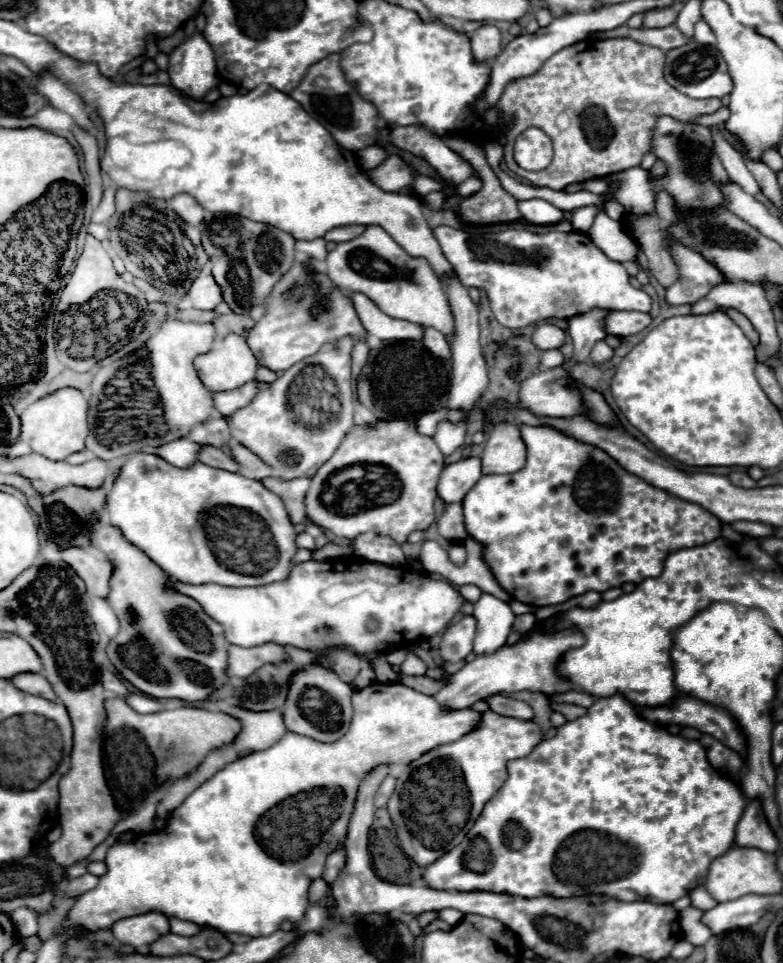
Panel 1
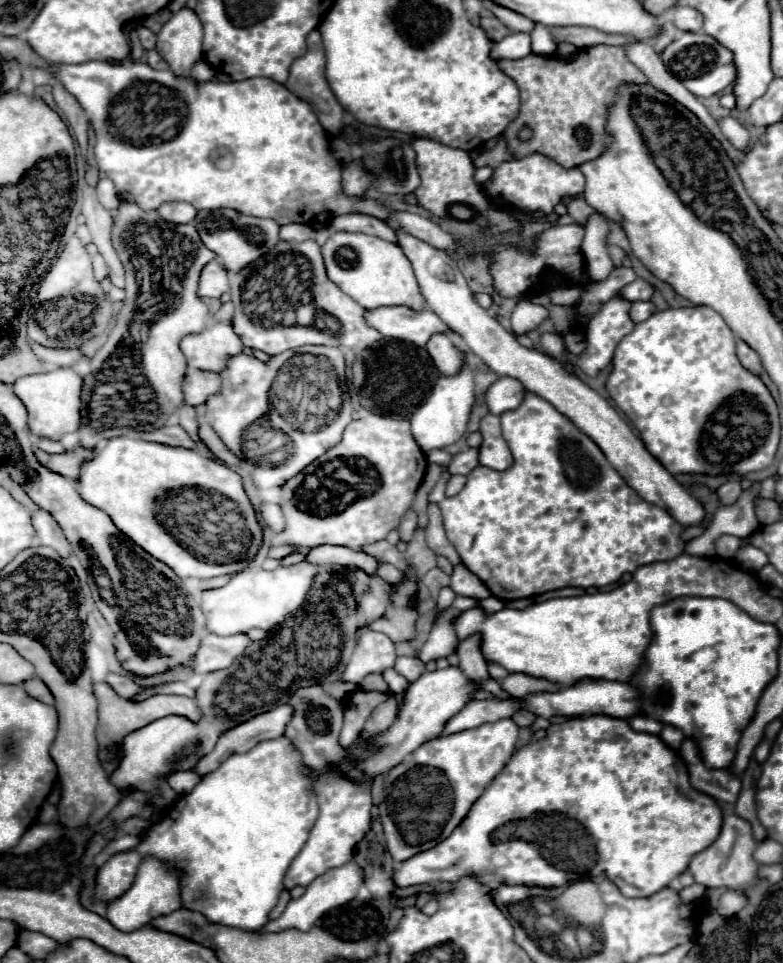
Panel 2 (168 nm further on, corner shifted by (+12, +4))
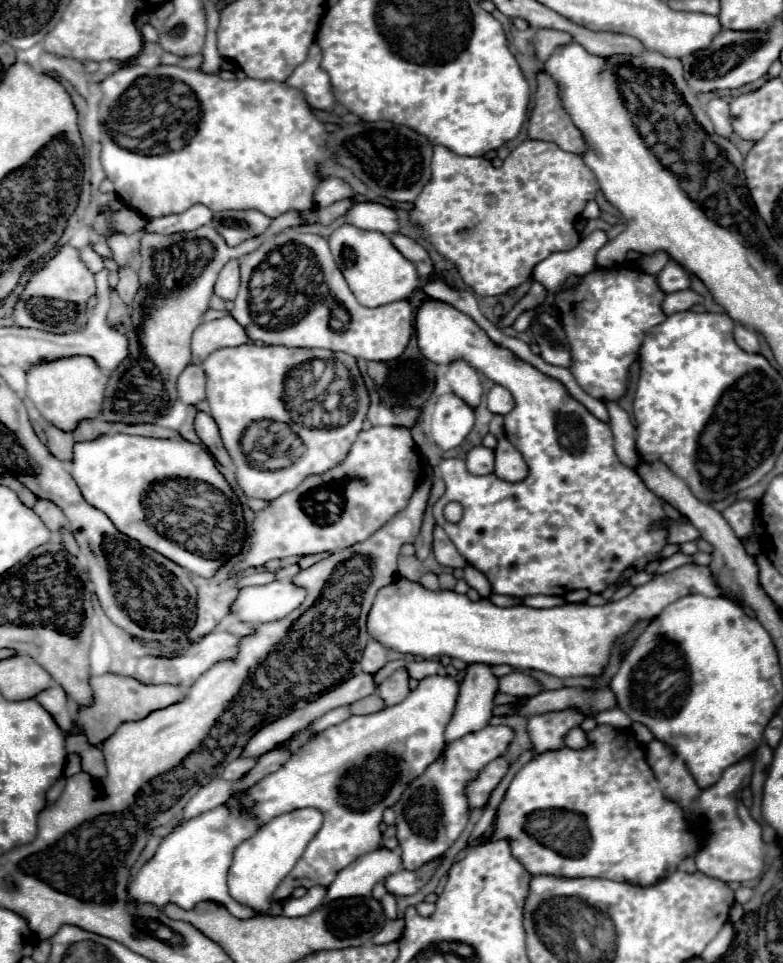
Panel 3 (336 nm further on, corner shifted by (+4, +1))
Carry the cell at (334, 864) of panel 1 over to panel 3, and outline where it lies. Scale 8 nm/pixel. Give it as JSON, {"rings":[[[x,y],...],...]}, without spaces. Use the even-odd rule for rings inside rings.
{"rings":[[[428,676],[428,678],[420,680],[418,688],[412,690],[400,704],[394,704],[392,708],[384,708],[384,710],[368,714],[368,716],[350,716],[348,720],[318,732],[312,740],[308,740],[308,744],[304,744],[304,748],[300,748],[300,752],[292,754],[276,772],[264,776],[258,784],[254,784],[244,794],[240,794],[236,800],[236,806],[222,804],[220,808],[208,810],[208,812],[184,822],[174,832],[170,832],[158,846],[154,858],[150,862],[146,862],[140,868],[140,872],[136,874],[136,878],[132,880],[132,884],[128,888],[130,900],[132,902],[150,902],[150,904],[156,904],[158,908],[174,902],[184,910],[194,908],[198,902],[210,900],[210,902],[224,904],[228,908],[228,912],[234,914],[236,918],[256,916],[256,912],[252,908],[236,902],[228,892],[226,874],[232,864],[234,850],[238,848],[238,844],[242,844],[244,840],[254,836],[254,832],[260,830],[272,818],[292,812],[296,808],[308,808],[308,806],[318,808],[322,812],[322,816],[324,816],[322,828],[310,840],[308,848],[304,850],[302,858],[296,862],[292,872],[280,882],[280,886],[272,894],[272,900],[280,902],[280,900],[290,898],[292,890],[298,886],[312,888],[318,884],[320,886],[332,884],[336,872],[340,872],[342,868],[352,864],[352,860],[356,860],[358,856],[372,852],[380,846],[380,828],[378,826],[382,822],[382,812],[386,808],[394,806],[396,800],[400,800],[404,788],[408,788],[408,784],[416,776],[422,776],[424,770],[440,758],[440,752],[444,750],[442,734],[444,734],[446,724],[452,718],[458,690],[460,690],[458,682],[450,676]]]}

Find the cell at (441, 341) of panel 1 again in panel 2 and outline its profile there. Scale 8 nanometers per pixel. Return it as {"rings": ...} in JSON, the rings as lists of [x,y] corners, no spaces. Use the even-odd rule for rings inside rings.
{"rings":[[[436,333],[428,339],[426,345],[434,365],[442,375],[454,375],[460,371],[464,353],[454,345],[454,339],[448,333]]]}

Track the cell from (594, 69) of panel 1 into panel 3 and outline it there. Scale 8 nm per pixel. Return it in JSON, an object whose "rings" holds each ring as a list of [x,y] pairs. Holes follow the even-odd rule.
{"rings":[[[546,72],[538,74],[536,106],[528,124],[528,138],[554,142],[562,150],[574,154],[584,154],[586,150],[582,132],[572,124],[570,116],[564,112],[558,98],[558,86]]]}

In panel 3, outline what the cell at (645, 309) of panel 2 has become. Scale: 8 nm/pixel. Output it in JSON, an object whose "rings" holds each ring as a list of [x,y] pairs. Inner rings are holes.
{"rings":[[[682,290],[682,292],[672,292],[666,294],[664,302],[662,302],[662,310],[666,314],[674,314],[674,312],[684,312],[694,308],[696,304],[702,304],[704,298],[700,294],[696,294],[694,290]]]}

